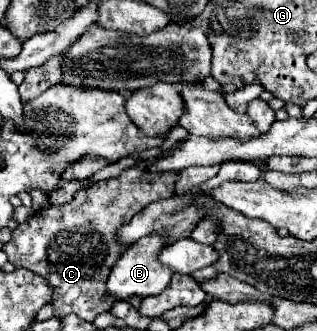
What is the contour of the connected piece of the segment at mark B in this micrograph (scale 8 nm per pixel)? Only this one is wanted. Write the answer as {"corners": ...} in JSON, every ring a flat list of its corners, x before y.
{"corners":[[158,234,158,236,144,236,142,240,134,242,124,256,118,260,118,264,112,268,110,276,108,276,108,290,112,296,116,296,118,300,128,300,134,294,140,294,142,298,146,296,154,296,160,294,172,278,172,268,166,268,160,264,158,256,162,252,164,246,168,246,168,240,162,240,162,236,166,234]]}

